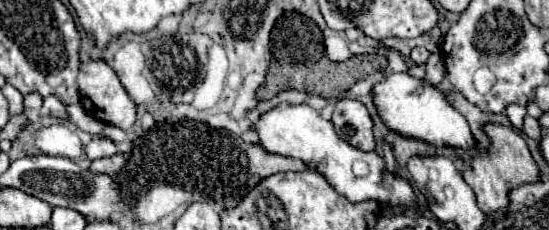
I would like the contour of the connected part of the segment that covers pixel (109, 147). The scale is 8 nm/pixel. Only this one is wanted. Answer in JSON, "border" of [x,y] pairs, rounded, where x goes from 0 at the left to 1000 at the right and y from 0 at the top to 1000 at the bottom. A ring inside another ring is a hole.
{"border":[[[177,591],[169,600],[158,635],[155,635],[155,670],[162,696],[177,696],[177,687],[191,687],[191,678],[206,678],[213,661],[213,626],[199,600]]]}

